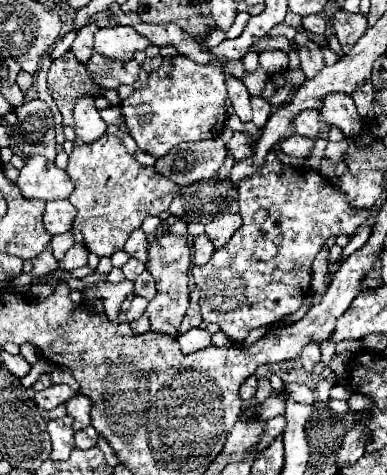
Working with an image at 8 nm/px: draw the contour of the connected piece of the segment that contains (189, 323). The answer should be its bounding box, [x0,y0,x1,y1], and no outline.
[178,292,202,334]

